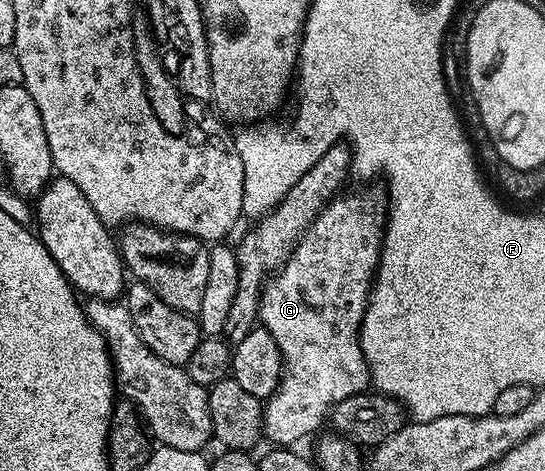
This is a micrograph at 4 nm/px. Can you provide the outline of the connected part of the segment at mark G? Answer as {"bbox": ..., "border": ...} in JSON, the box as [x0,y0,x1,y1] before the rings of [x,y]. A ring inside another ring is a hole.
{"bbox":[257,193,387,447],"border":[[[346,193],[338,194],[325,204],[324,209],[317,214],[313,223],[302,233],[301,240],[297,243],[297,248],[293,250],[289,260],[287,260],[272,278],[266,282],[265,286],[261,288],[261,304],[257,310],[259,323],[260,326],[267,329],[267,333],[271,333],[271,337],[275,341],[275,345],[281,354],[281,381],[278,383],[276,391],[269,396],[262,408],[262,430],[267,439],[270,438],[275,442],[272,444],[281,447],[293,445],[293,442],[317,430],[321,423],[324,424],[325,418],[328,416],[332,407],[339,401],[343,401],[343,397],[360,395],[371,383],[369,377],[369,362],[363,357],[359,332],[361,322],[365,316],[365,306],[369,303],[369,290],[373,288],[373,277],[377,273],[377,263],[381,260],[381,240],[387,218],[387,207],[382,200],[380,203],[373,195],[345,194]]]}

